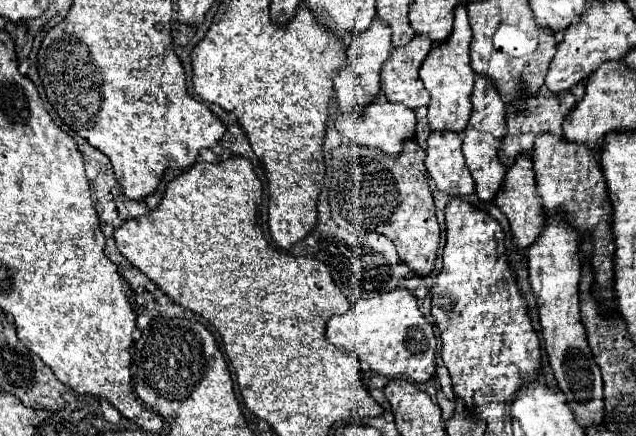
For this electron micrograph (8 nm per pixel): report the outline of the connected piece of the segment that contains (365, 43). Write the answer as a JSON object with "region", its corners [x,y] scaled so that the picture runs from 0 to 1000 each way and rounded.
{"region":[[[590,44],[577,71],[568,71],[555,85],[555,99],[546,108],[546,149],[530,163],[524,177],[524,204],[530,236],[539,255],[568,255],[577,236],[583,236],[596,218],[596,167],[605,135],[615,126],[615,62],[608,53]]]}

